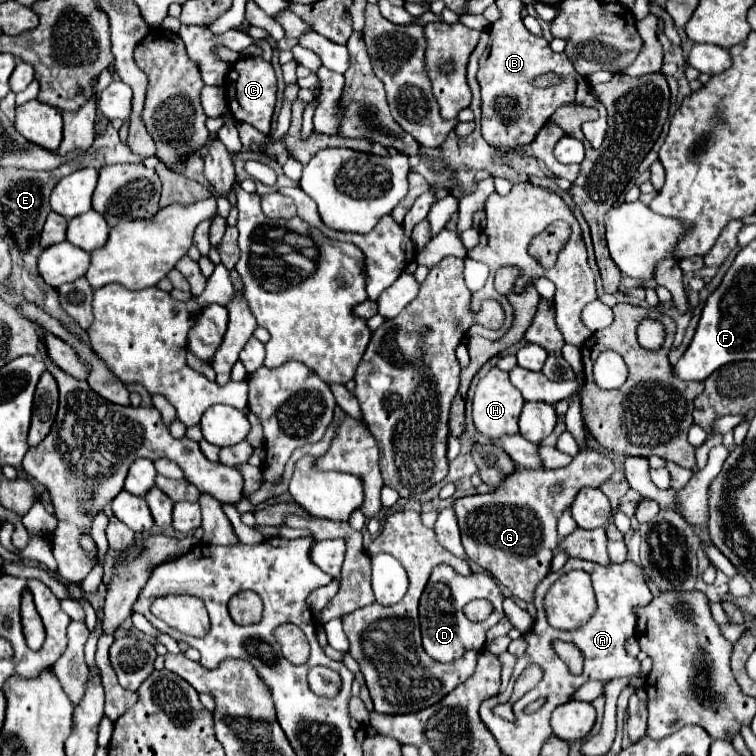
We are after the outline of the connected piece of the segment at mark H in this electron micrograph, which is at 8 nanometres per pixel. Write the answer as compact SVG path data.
M492 368L476 386L476 396L474 396L474 404L472 404L474 424L490 440L498 440L504 434L518 434L518 416L520 416L522 406L524 406L524 398L512 386L508 372L504 372L500 368Z

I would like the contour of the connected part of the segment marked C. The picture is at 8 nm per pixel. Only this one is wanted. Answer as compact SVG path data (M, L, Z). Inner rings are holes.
M254 56L240 58L232 64L224 82L224 90L228 96L228 108L238 122L248 122L262 134L270 132L270 120L276 104L276 74L272 64Z

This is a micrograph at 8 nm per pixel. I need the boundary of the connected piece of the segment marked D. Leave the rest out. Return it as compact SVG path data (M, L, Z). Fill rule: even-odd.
M448 564L434 566L430 580L424 588L424 594L420 598L420 626L422 626L422 642L424 642L426 654L438 662L454 662L462 658L464 652L468 650L480 652L486 642L486 630L498 624L500 618L504 616L502 602L504 602L502 590L494 582L494 578L490 578L486 572L474 572L472 576L460 576ZM476 598L486 598L494 606L486 622L470 622L462 612L462 608L470 600L476 600Z

